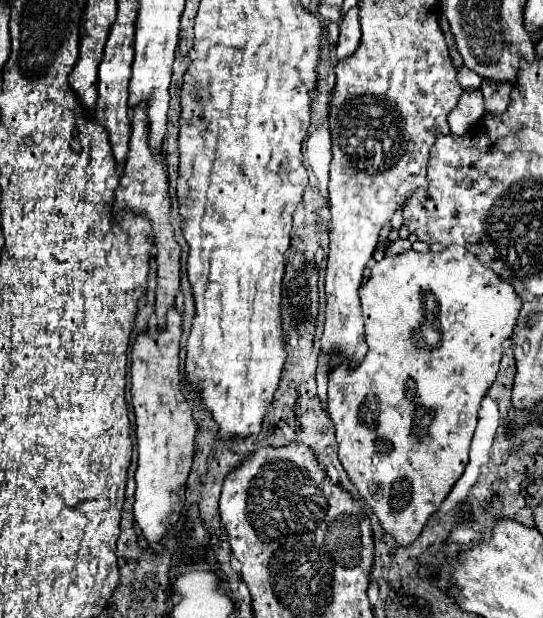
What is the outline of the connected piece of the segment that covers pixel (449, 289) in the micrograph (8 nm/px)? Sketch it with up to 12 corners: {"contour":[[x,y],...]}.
{"contour":[[387,255],[329,373],[339,461],[411,545],[469,463],[521,299]]}

